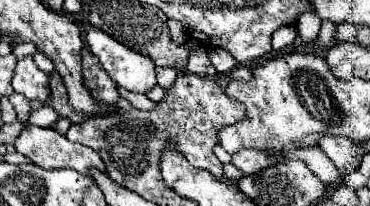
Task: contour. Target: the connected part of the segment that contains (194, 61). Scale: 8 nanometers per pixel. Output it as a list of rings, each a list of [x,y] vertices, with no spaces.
[[[196,49],[196,51],[192,51],[186,69],[188,69],[190,73],[202,75],[202,77],[214,77],[214,75],[216,75],[216,69],[212,67],[212,63],[210,63],[210,59],[208,59],[206,49]]]

